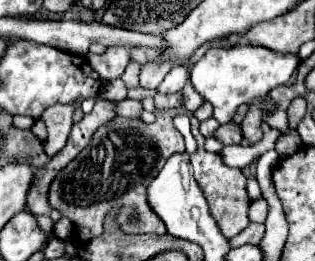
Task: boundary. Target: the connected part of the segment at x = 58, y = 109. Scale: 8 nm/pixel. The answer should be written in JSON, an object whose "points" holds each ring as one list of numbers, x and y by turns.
{"points":[[55,104,55,106,49,106,43,114,41,114,41,120,45,122,47,126,47,142,45,142,45,154,49,158,53,158,57,152,61,152,61,148,67,144,67,138,69,138,69,130,73,126,73,110,75,106,65,106,65,104]]}

